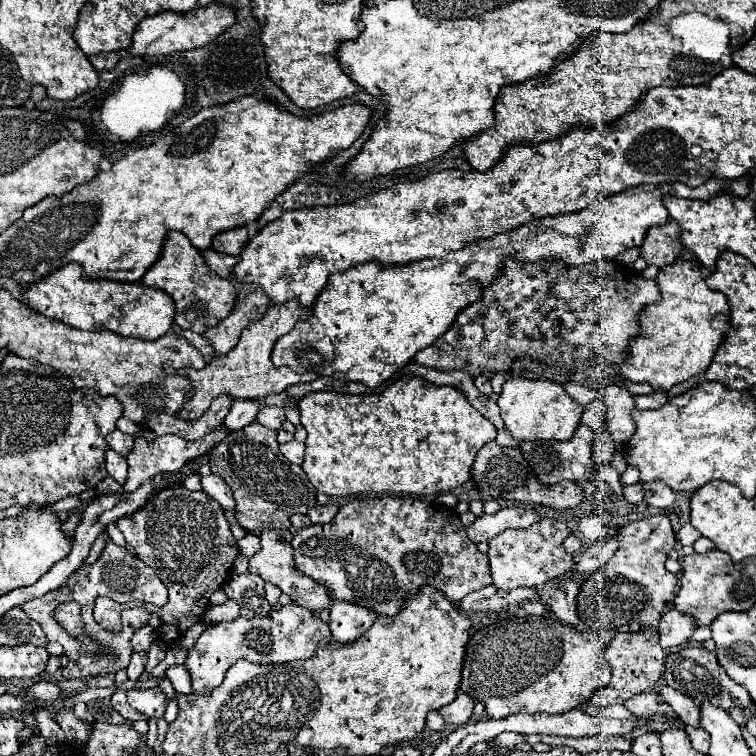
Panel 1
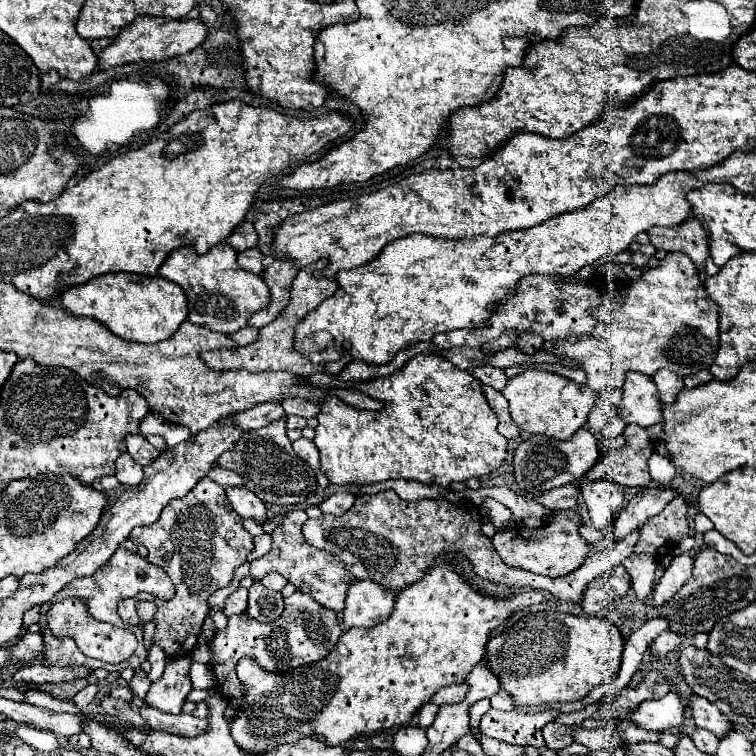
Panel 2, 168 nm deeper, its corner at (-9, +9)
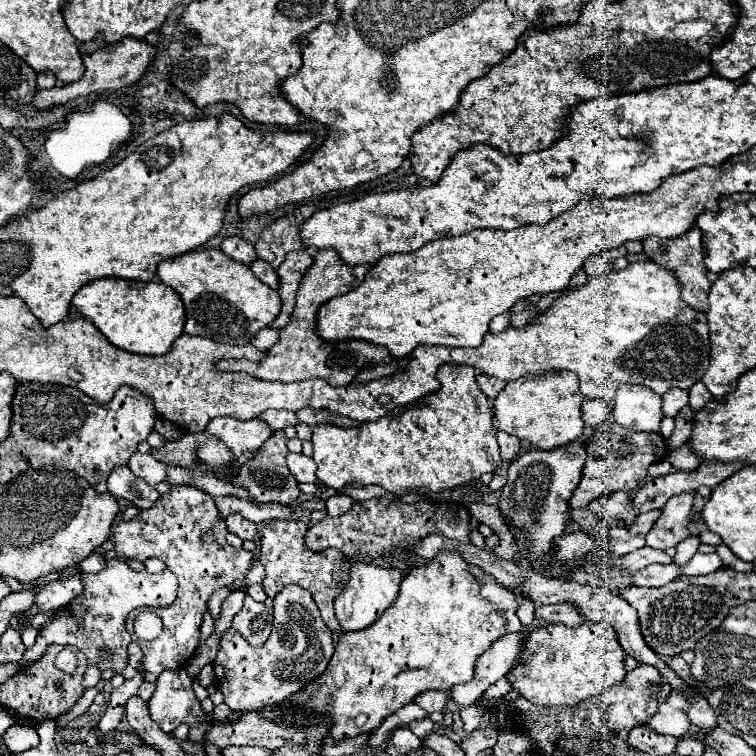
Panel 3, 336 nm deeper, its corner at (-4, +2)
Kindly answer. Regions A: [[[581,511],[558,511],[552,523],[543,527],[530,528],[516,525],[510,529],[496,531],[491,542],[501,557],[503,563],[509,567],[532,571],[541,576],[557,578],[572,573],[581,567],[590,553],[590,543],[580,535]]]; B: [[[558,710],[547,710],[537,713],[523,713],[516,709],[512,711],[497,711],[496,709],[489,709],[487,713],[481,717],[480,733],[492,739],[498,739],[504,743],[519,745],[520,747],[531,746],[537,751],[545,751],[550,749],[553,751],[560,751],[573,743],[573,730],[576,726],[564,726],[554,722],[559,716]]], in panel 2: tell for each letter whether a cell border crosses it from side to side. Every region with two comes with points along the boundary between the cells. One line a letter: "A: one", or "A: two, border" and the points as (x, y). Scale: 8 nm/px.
A: one
B: two, border (553, 722), (550, 721), (541, 730), (542, 739), (548, 747)

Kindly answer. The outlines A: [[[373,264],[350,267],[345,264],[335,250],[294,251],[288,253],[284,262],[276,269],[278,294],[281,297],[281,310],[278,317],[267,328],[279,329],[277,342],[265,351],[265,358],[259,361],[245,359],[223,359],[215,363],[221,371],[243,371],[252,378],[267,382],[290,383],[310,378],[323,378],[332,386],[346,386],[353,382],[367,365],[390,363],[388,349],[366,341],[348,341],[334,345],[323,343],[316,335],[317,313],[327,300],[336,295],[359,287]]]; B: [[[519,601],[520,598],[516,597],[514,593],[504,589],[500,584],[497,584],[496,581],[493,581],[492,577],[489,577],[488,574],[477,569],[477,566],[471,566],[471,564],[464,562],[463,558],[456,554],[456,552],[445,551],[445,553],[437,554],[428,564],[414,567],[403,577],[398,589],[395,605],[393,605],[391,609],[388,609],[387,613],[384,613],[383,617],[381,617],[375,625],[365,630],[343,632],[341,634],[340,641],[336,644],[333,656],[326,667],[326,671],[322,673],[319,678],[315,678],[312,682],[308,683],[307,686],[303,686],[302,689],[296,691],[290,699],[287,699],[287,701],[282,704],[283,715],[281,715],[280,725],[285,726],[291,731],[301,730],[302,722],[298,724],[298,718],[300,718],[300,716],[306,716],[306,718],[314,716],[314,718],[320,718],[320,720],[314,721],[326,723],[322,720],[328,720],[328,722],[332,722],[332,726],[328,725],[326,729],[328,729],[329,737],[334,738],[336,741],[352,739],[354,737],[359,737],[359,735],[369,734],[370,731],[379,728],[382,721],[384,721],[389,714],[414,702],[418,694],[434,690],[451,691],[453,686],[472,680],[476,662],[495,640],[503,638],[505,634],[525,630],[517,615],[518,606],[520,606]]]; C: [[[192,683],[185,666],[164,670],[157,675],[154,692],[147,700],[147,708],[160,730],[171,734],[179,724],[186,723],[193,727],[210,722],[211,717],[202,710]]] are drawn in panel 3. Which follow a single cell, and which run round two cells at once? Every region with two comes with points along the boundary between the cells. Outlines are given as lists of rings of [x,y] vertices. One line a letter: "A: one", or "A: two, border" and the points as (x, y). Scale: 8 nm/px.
A: two, border (314, 252), (311, 263), (299, 280), (290, 319), (279, 329)
B: one
C: one

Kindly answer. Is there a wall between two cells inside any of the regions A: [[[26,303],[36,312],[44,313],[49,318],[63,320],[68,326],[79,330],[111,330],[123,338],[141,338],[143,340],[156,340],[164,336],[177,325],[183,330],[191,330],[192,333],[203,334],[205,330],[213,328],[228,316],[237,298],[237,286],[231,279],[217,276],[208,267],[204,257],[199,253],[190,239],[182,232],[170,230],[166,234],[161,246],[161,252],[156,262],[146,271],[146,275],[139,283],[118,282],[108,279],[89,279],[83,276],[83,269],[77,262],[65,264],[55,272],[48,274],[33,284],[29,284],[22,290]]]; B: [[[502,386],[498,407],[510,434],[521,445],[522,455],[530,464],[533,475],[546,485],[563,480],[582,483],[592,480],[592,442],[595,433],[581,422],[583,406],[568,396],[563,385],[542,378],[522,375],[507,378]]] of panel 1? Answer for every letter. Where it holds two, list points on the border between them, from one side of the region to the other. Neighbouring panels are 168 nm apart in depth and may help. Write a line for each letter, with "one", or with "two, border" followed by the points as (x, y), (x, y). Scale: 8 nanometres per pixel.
A: two, border (139, 282), (148, 286), (158, 287), (171, 298), (174, 304), (175, 324)
B: two, border (581, 423), (568, 439), (527, 440), (520, 443)

